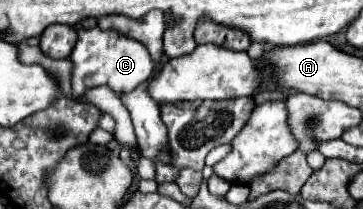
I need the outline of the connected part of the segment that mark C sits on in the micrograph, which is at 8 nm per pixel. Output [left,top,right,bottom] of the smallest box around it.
[71,27,155,95]

